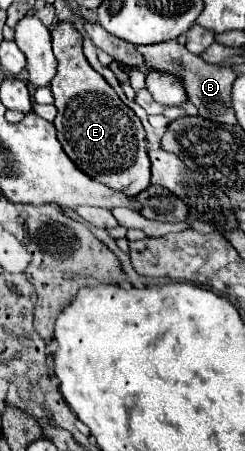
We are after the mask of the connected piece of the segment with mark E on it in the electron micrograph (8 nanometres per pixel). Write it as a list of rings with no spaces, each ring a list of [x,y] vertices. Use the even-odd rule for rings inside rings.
[[[53,24],[51,36],[53,52],[59,62],[57,74],[49,84],[57,108],[53,124],[65,154],[89,178],[103,182],[127,198],[135,198],[149,186],[151,178],[151,162],[147,156],[147,140],[141,120],[119,100],[107,80],[91,68],[81,50],[81,36],[73,24]]]

